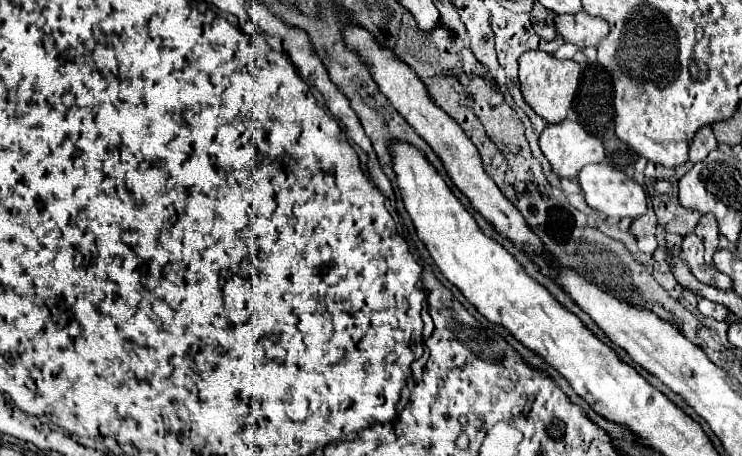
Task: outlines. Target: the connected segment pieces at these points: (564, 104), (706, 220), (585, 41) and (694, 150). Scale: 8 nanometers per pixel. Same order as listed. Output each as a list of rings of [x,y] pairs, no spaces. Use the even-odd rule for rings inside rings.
[[[527,51],[519,57],[519,83],[525,103],[547,123],[559,123],[571,109],[577,85],[579,85],[579,63],[565,59],[559,61],[543,51]]]
[[[707,213],[701,217],[701,221],[697,223],[697,229],[695,229],[697,237],[703,241],[705,245],[705,259],[707,259],[707,265],[713,265],[711,257],[713,253],[717,251],[717,241],[719,241],[719,229],[717,229],[717,219]]]
[[[579,11],[575,15],[557,15],[555,27],[557,33],[563,37],[563,41],[573,43],[579,49],[595,47],[609,31],[605,19],[591,17],[585,11]]]
[[[707,125],[707,127],[701,127],[701,129],[695,133],[693,141],[691,141],[689,159],[691,159],[693,163],[697,163],[697,161],[701,161],[705,155],[709,155],[709,151],[713,151],[713,149],[717,149],[717,141],[715,141],[715,135],[713,135],[711,127],[709,127],[709,125]]]

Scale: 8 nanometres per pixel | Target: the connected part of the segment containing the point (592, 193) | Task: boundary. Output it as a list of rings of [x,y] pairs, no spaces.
[[[597,163],[597,165],[587,165],[581,169],[579,173],[579,183],[581,183],[581,189],[583,189],[583,195],[585,195],[585,201],[591,209],[597,209],[599,213],[607,215],[607,217],[615,217],[615,219],[623,219],[623,217],[629,217],[629,219],[637,219],[639,215],[643,215],[647,211],[647,201],[645,201],[645,189],[629,179],[623,171],[615,169],[615,167],[609,167],[609,165],[603,165],[603,163]]]

